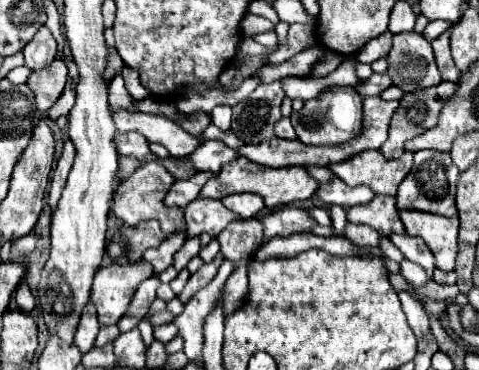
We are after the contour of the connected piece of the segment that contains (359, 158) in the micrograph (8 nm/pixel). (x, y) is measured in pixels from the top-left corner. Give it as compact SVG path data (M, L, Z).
M363 151L343 163L331 165L329 169L345 181L349 187L367 185L375 193L395 195L399 183L409 175L413 167L413 153L405 151L397 159L385 159L381 151Z

